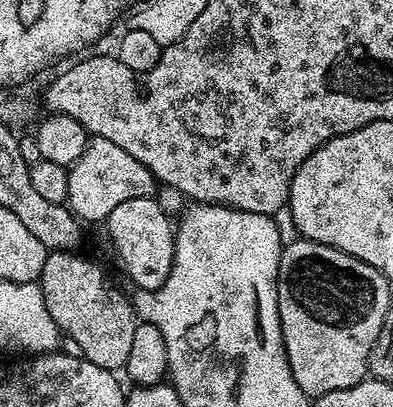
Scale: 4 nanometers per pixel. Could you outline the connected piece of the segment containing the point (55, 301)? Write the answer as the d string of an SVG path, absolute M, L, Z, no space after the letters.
M49 251L48 254L46 254L39 286L43 293L43 301L47 301L47 313L51 313L51 321L55 321L58 332L60 332L62 336L69 335L70 341L78 347L74 348L80 352L84 359L91 361L91 365L99 365L99 369L107 369L114 373L120 372L125 366L127 356L131 353L131 340L135 338L135 329L137 328L139 320L134 312L130 296L128 294L124 295L124 293L105 276L105 271L99 264L92 263L91 260L84 259L83 256L77 254L81 253L74 253L73 251Z

